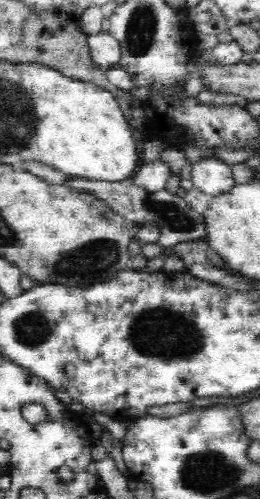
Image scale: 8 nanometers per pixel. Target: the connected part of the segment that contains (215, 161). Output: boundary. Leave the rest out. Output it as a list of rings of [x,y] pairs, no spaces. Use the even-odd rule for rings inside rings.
[[[203,156],[191,165],[193,186],[210,197],[225,192],[235,183],[231,167],[214,156]]]

